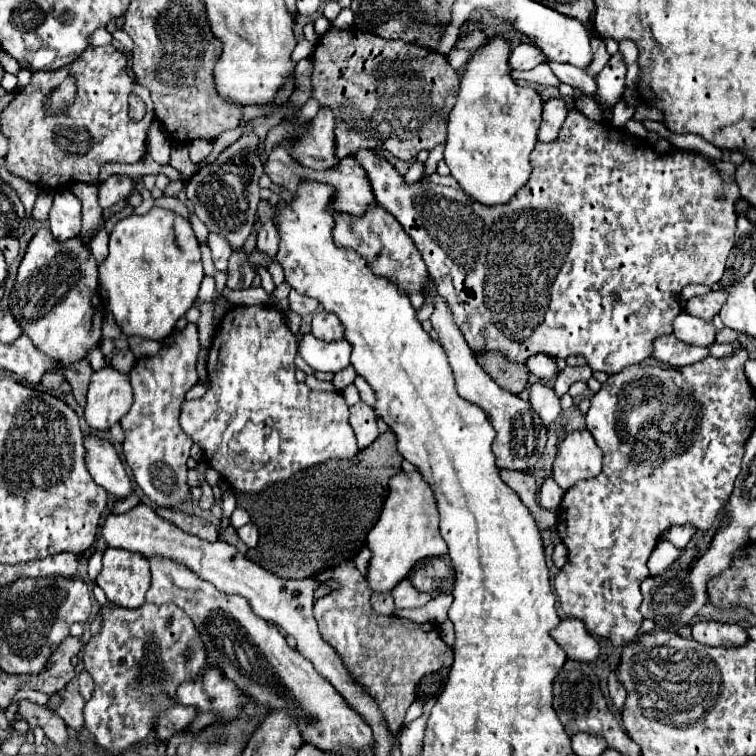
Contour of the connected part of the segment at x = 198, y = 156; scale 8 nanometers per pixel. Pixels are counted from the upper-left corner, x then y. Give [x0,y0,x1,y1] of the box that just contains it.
[188,139,212,163]

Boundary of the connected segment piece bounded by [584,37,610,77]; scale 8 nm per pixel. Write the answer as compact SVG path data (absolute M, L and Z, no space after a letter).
M592 37L592 61L590 61L590 65L584 67L584 71L590 73L592 77L596 77L608 65L608 61L610 61L610 55L606 53L604 41L598 37Z

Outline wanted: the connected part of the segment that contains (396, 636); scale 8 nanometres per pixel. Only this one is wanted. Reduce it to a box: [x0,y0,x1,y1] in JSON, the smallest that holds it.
[314,559,454,733]

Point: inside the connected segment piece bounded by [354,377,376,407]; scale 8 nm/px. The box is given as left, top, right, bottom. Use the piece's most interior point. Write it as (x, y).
(367, 393)

